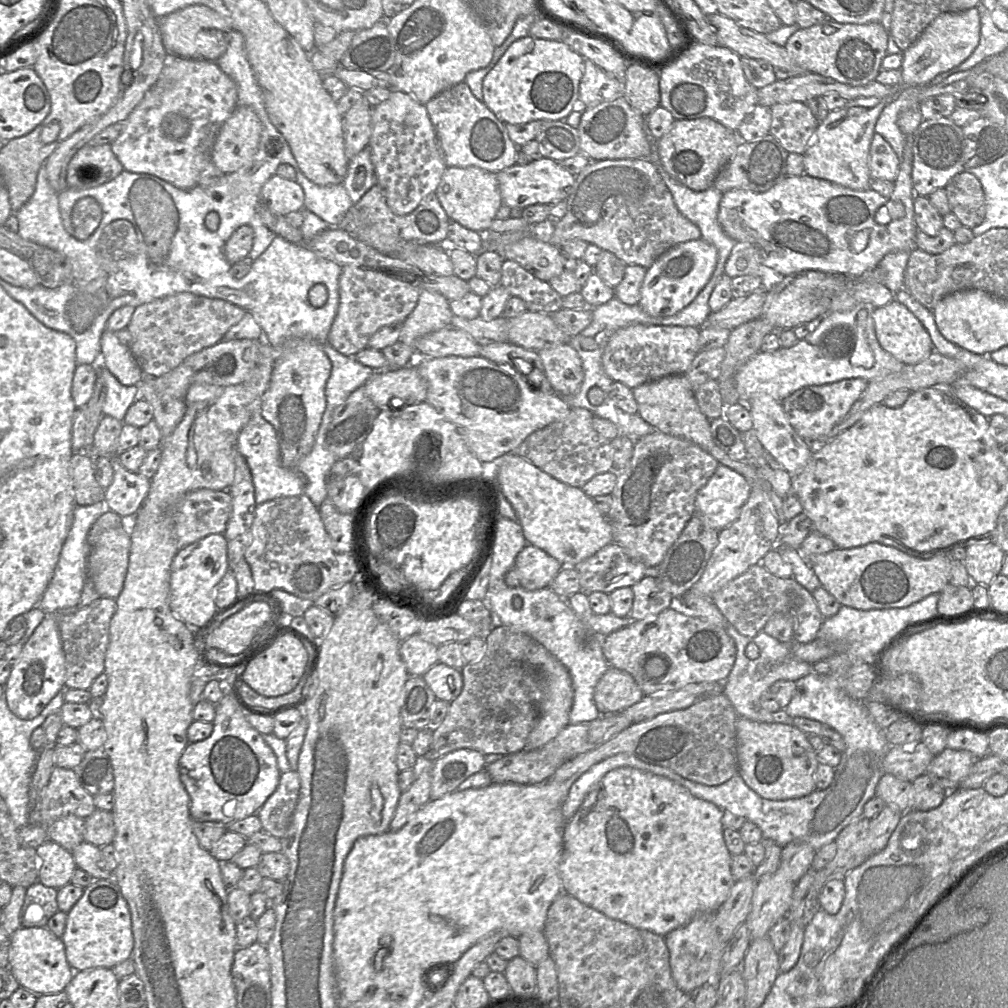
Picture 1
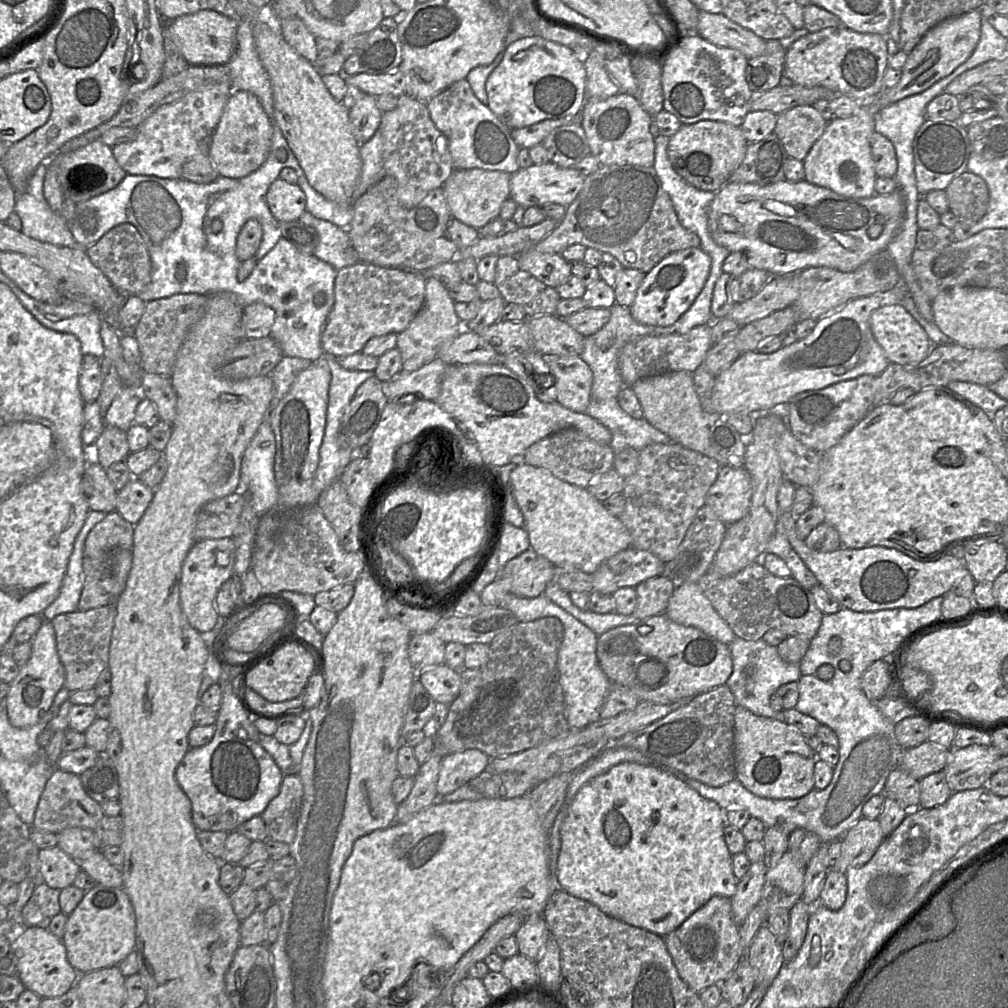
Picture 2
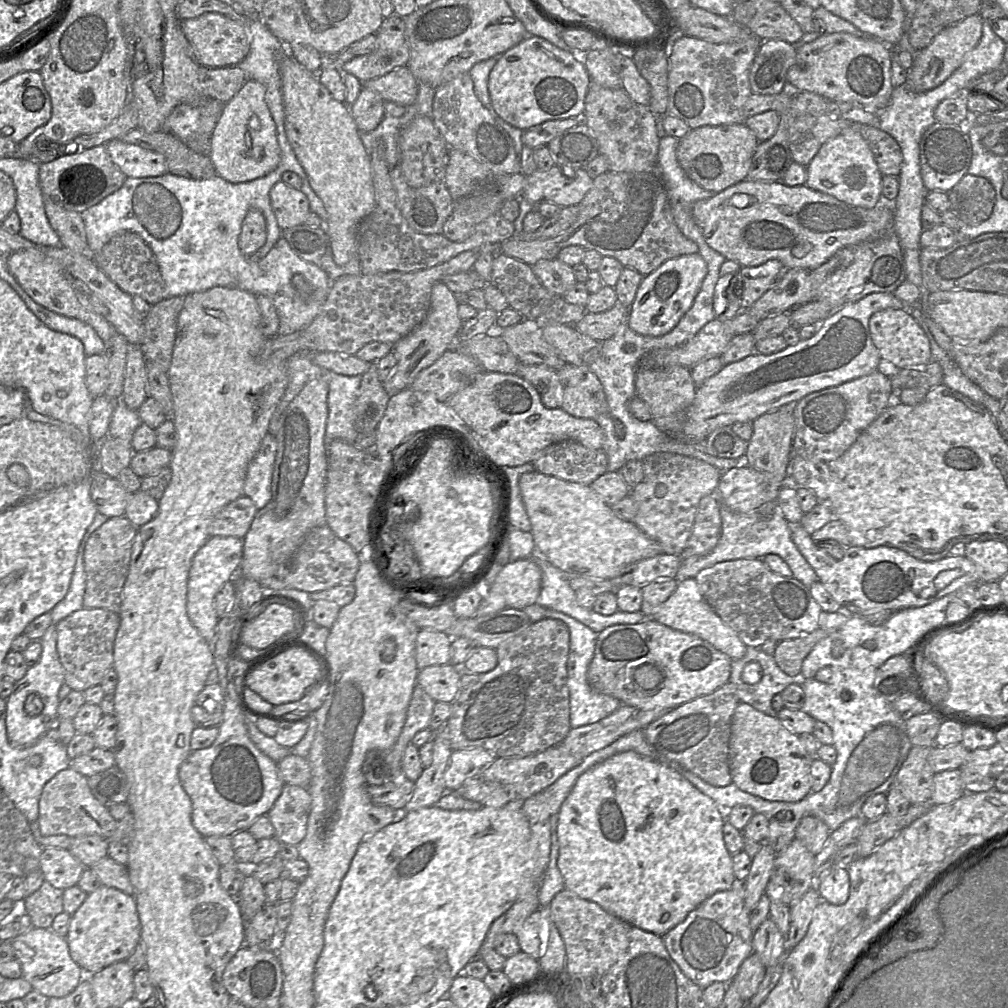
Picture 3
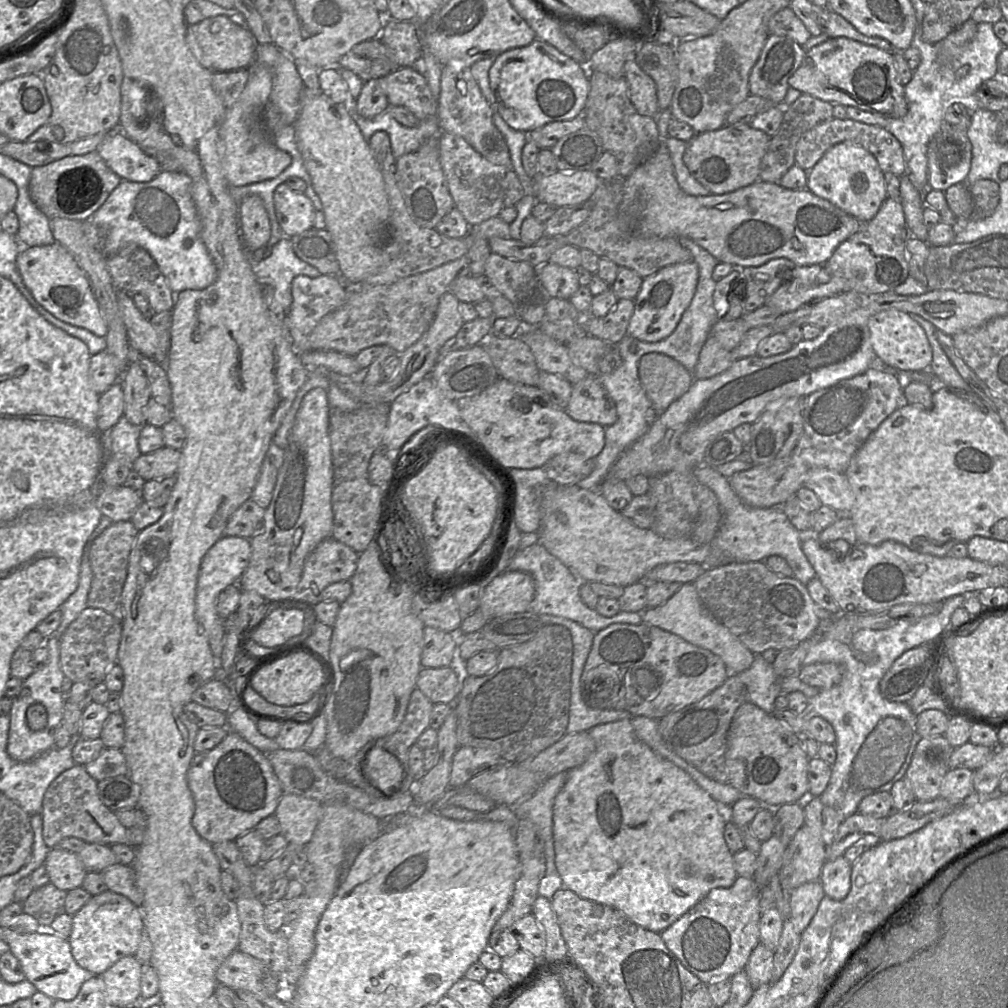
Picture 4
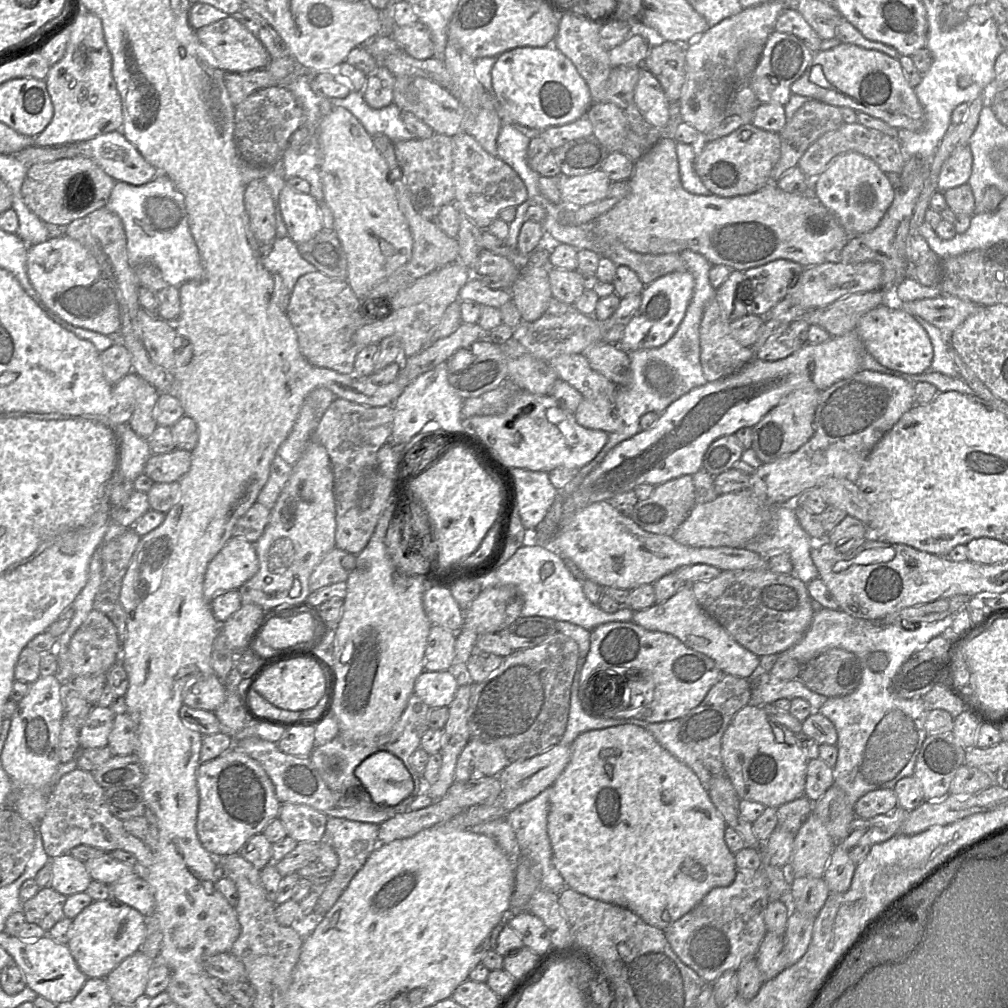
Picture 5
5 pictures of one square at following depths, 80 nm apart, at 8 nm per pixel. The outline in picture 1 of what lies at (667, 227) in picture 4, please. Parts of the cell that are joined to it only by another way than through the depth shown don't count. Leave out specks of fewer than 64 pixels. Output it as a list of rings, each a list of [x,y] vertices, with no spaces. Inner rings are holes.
[[[908,137],[900,161],[899,172],[894,181],[894,189],[889,197],[880,195],[876,190],[854,190],[811,177],[805,173],[799,176],[786,176],[765,192],[733,189],[722,194],[719,204],[718,222],[724,232],[736,242],[749,242],[760,251],[762,262],[776,272],[789,276],[802,271],[819,270],[828,273],[842,273],[846,276],[860,277],[877,267],[883,257],[890,252],[908,251],[916,248],[915,237],[918,230],[914,219],[914,197],[912,186],[913,144]],[[889,202],[901,202],[905,215],[887,224],[875,220],[875,214]]]

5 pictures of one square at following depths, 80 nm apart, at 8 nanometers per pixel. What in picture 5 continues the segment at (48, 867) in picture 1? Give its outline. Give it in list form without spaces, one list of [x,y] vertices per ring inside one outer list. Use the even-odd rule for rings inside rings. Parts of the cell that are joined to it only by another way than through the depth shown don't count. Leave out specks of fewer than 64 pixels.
[[[66,853],[50,859],[52,879],[50,886],[57,892],[70,896],[85,892],[92,878],[84,862]]]

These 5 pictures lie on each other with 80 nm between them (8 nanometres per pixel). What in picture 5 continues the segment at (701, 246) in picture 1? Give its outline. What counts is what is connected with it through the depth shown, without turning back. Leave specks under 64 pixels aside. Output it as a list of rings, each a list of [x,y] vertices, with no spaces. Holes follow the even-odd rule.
[[[679,271],[664,275],[641,292],[641,305],[624,330],[617,345],[622,351],[657,348],[664,345],[680,325],[694,291],[694,278],[689,271]]]

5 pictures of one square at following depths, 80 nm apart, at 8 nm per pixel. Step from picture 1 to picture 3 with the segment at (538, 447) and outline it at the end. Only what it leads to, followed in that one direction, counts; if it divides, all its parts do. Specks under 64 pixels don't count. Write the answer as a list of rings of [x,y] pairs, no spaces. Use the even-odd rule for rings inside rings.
[[[565,440],[540,451],[532,465],[542,474],[590,485],[607,471],[607,462],[602,449],[591,450],[576,441]]]

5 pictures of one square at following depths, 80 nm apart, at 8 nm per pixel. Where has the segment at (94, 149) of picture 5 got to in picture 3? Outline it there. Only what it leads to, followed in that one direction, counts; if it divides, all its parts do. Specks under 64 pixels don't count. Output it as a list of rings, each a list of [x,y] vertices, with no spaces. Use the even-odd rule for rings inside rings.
[[[114,139],[106,144],[113,163],[126,177],[157,177],[168,173],[164,156],[138,145]]]

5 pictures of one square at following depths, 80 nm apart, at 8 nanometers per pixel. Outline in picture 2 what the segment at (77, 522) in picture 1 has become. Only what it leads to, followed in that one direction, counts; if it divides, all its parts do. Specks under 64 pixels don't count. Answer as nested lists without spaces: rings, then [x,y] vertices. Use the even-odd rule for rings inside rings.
[[[90,510],[84,525],[78,533],[67,569],[56,599],[42,612],[44,619],[51,621],[55,616],[78,611],[78,604],[84,586],[83,552],[86,538],[96,524],[107,513]]]

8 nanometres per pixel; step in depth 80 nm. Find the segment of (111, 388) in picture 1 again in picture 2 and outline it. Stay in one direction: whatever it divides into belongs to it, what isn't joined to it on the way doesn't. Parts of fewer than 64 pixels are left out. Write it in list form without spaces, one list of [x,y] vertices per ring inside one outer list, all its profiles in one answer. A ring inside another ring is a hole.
[[[123,387],[104,413],[104,423],[126,432],[135,424],[135,411],[142,395],[138,389]]]

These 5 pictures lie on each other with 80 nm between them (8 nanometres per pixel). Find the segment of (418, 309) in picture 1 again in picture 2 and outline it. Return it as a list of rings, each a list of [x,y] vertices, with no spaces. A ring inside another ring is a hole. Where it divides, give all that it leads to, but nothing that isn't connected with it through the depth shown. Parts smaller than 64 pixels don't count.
[[[429,277],[425,286],[423,307],[410,322],[408,327],[397,337],[396,347],[402,358],[401,373],[410,373],[420,369],[437,357],[439,347],[446,341],[456,337],[463,328],[463,323],[456,315],[454,301],[446,286],[436,277]]]

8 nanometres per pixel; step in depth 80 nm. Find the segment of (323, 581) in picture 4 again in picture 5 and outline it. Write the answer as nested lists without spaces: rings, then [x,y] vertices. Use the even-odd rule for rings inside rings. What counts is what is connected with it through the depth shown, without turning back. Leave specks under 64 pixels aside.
[[[334,547],[312,572],[309,579],[311,592],[331,584],[346,582],[356,566],[356,556]]]

